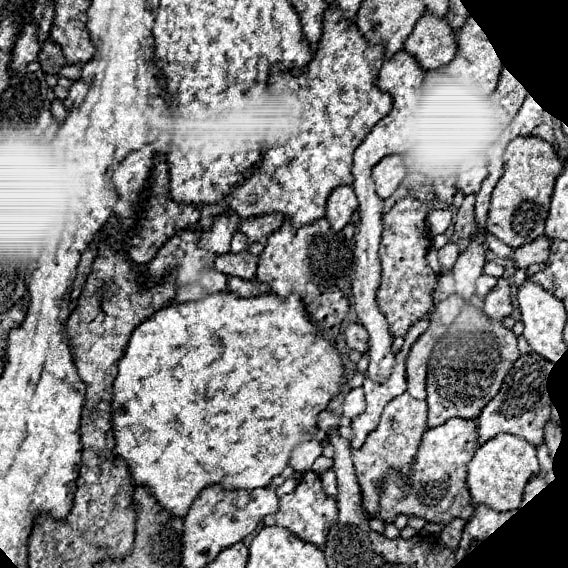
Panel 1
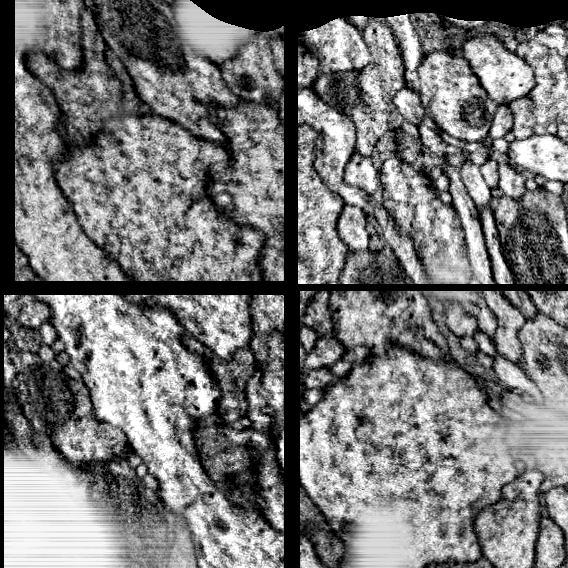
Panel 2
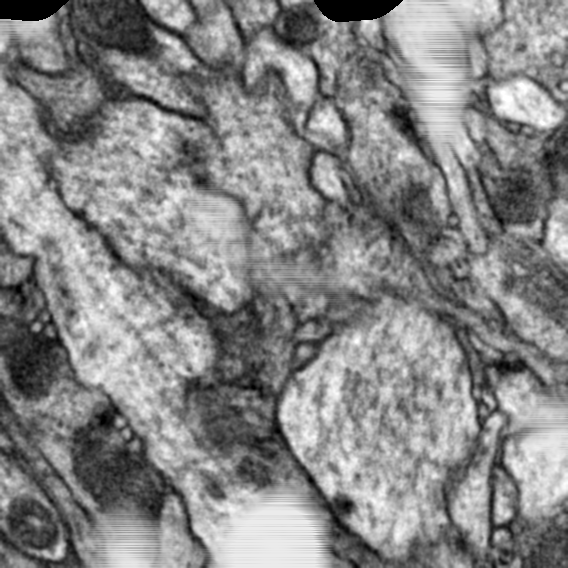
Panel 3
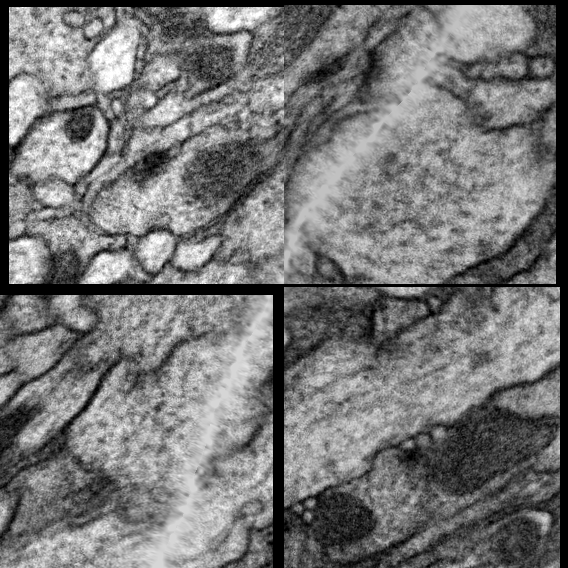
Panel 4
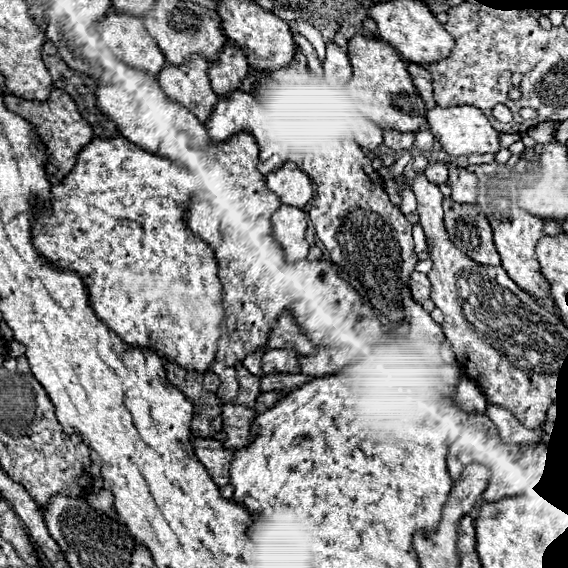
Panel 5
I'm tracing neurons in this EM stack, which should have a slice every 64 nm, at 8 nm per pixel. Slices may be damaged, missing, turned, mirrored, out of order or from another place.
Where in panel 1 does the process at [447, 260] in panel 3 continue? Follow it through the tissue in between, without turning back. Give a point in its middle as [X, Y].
[357, 337]

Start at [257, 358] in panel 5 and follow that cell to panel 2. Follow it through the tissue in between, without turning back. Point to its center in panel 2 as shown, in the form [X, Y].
[308, 337]

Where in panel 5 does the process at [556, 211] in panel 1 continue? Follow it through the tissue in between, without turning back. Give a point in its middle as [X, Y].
[405, 24]

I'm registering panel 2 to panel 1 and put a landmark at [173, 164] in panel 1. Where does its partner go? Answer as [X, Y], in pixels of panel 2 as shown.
[190, 331]

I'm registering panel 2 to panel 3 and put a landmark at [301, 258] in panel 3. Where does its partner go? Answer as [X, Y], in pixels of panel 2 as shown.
[320, 308]

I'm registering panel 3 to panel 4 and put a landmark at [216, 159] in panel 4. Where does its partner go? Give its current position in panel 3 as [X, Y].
[424, 202]

